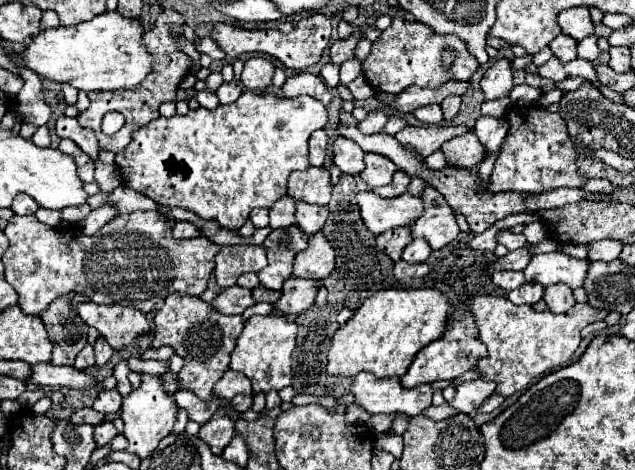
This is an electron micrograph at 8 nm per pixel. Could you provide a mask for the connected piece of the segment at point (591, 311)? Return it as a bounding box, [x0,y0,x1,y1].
[469,296,609,398]

